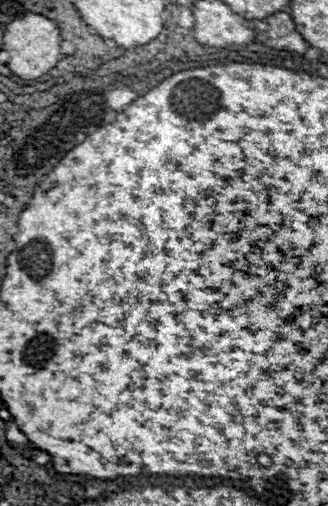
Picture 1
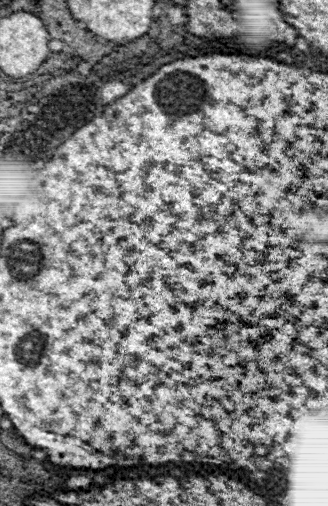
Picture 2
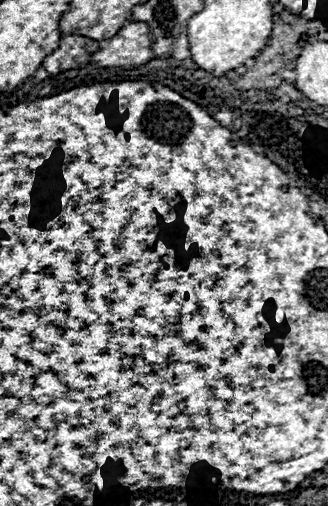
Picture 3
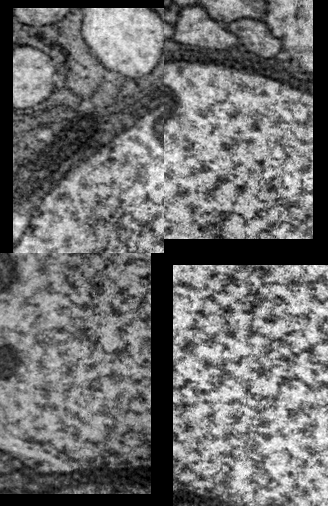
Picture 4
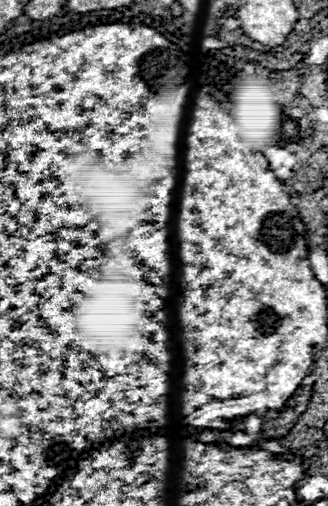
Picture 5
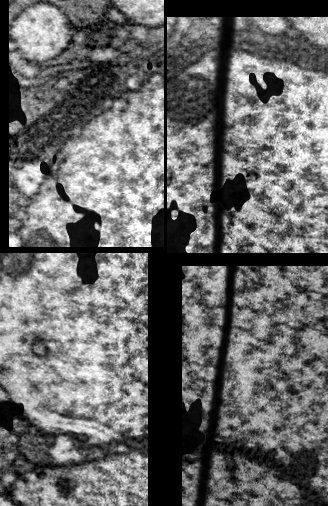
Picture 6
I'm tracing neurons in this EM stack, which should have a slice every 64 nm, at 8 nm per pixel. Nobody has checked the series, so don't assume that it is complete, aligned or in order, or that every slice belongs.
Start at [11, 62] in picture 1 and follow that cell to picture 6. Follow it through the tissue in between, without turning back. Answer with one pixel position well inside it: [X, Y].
[42, 32]

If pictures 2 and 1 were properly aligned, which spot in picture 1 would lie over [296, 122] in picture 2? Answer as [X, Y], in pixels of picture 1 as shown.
[307, 132]

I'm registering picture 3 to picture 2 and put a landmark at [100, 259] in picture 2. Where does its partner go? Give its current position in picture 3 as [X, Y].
[245, 286]

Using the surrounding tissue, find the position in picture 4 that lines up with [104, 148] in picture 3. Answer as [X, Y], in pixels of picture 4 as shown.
[217, 129]

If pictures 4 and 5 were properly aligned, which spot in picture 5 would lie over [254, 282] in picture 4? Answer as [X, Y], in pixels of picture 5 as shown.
[74, 217]

